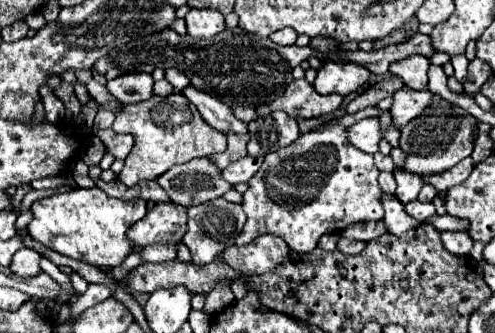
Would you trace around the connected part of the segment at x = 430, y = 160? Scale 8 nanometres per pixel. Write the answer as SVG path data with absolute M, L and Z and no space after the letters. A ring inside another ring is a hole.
M434 99L422 115L414 117L404 129L400 147L406 153L404 167L408 171L414 171L416 175L432 175L432 173L444 173L446 169L454 167L458 161L470 157L474 149L474 131L478 131L478 119L470 113L462 111L456 105L450 105L444 99Z

